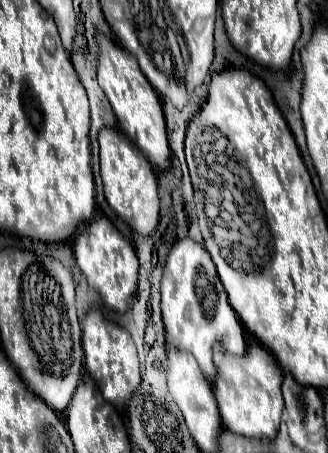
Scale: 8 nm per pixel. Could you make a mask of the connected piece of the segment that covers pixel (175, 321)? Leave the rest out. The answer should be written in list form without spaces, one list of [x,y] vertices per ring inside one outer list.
[[[192,239],[174,243],[168,253],[162,277],[162,319],[166,327],[166,343],[190,351],[208,379],[214,379],[216,375],[212,363],[214,343],[224,343],[226,351],[230,351],[232,355],[244,355],[246,351],[246,335],[242,323],[228,303],[216,267],[208,251]]]

